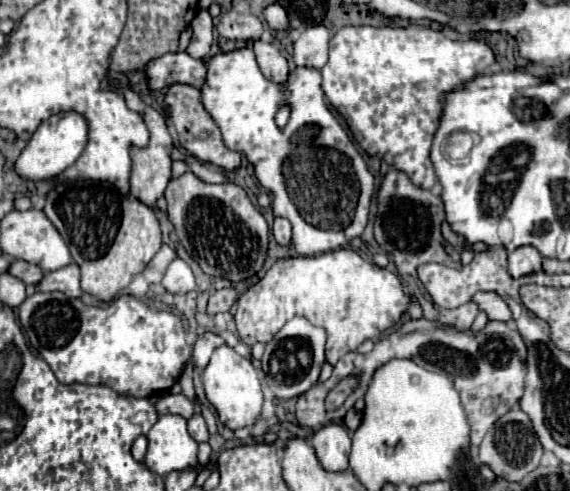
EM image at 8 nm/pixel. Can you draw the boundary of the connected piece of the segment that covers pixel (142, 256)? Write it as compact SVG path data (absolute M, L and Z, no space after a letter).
M103 181L59 183L47 193L43 211L81 267L81 289L99 301L111 301L125 289L161 247L161 229L153 209Z

